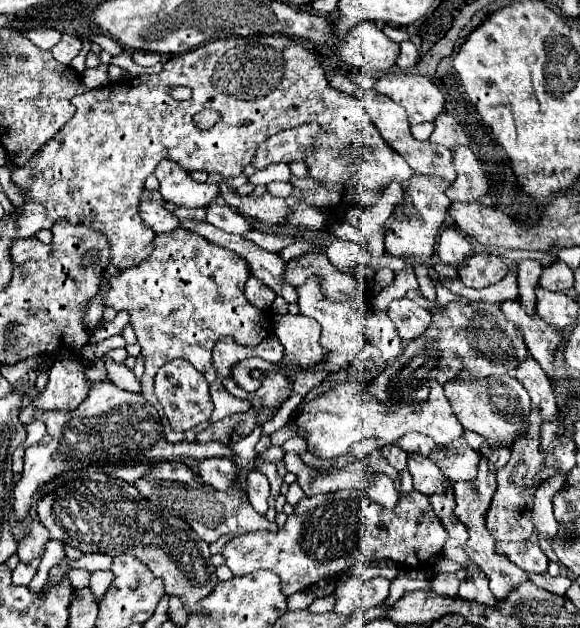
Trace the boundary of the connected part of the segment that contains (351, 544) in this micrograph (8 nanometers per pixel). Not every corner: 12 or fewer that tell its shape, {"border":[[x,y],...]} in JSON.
{"border":[[429,496],[303,498],[279,532],[235,536],[235,576],[291,596],[369,560],[415,568],[447,532]]}

